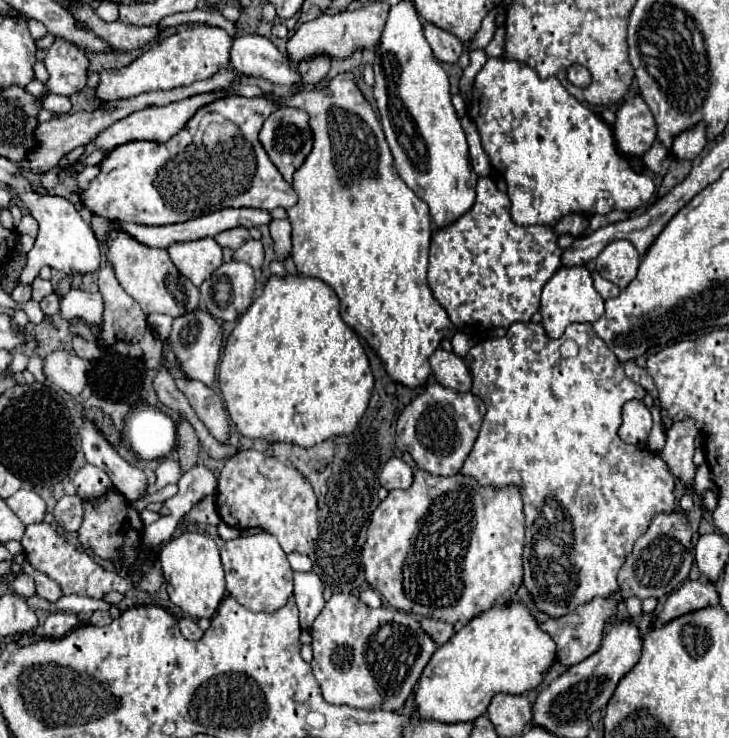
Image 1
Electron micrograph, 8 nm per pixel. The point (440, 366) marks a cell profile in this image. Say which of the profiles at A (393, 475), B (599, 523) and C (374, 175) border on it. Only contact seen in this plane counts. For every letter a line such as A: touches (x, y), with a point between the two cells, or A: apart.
A: apart
B: touches (470, 373)
C: touches (429, 362)

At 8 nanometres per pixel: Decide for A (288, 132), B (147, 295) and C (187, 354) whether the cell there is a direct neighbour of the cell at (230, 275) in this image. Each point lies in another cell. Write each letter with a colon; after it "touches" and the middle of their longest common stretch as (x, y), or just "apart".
A: apart
B: touches (199, 296)
C: touches (211, 314)

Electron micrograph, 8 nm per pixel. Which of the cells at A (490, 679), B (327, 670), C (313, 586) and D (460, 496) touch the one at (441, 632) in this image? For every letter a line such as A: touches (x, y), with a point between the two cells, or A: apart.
A: touches (449, 638)
B: touches (426, 633)
C: apart
D: touches (440, 620)

